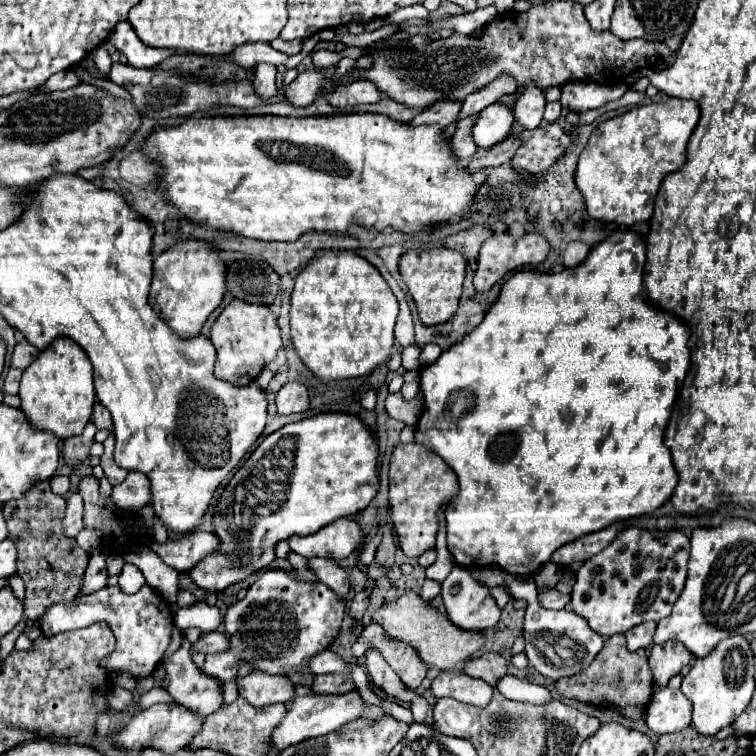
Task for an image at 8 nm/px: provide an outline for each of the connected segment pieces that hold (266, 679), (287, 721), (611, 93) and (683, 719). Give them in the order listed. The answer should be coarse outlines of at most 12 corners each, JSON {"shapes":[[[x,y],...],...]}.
{"shapes":[[[252,670],[236,678],[240,696],[254,708],[294,700],[286,676]],[[358,688],[304,696],[272,734],[276,750],[324,736],[370,708]],[[564,84],[560,104],[584,114],[618,100],[626,84]],[[664,688],[648,704],[646,724],[656,734],[684,730],[692,702]]]}

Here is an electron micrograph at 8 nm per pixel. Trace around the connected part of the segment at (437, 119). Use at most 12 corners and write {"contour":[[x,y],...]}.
{"contour":[[436,102],[420,112],[410,126],[456,122],[462,102]]}

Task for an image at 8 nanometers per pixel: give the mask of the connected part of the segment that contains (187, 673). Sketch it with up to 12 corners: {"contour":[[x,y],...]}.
{"contour":[[190,641],[162,666],[174,702],[208,716],[222,706],[222,682],[204,676]]}

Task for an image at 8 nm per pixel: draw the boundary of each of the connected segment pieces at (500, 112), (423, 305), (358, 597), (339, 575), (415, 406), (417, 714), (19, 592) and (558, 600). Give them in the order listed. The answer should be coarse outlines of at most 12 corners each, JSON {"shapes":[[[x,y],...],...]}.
{"shapes":[[[492,104],[478,112],[470,134],[490,148],[510,134],[512,110]],[[450,248],[410,250],[400,274],[422,324],[458,308],[466,260]],[[356,592],[348,602],[348,614],[362,620],[370,606],[370,594]],[[310,558],[310,572],[346,602],[348,574],[330,558]],[[388,394],[386,412],[392,418],[420,418],[420,404],[402,394]],[[422,696],[412,700],[414,720],[420,724],[432,712],[432,706]],[[16,572],[9,578],[15,596],[24,603],[25,585]],[[556,588],[538,590],[542,608],[564,608],[570,596]]]}

